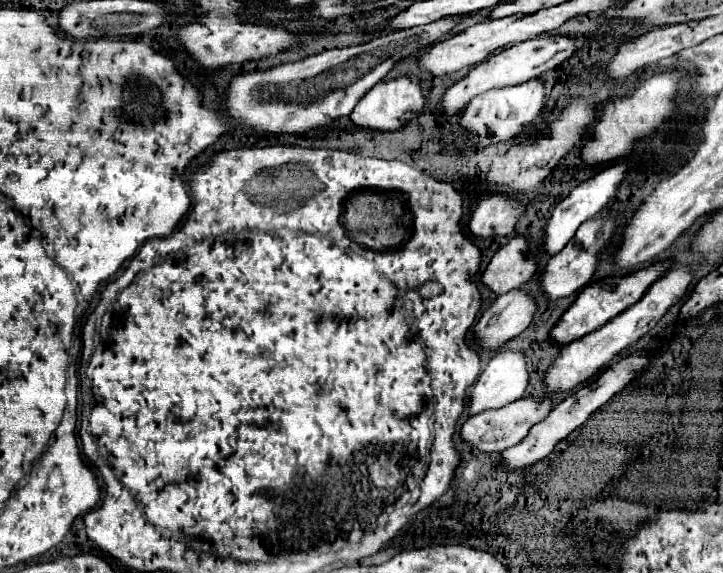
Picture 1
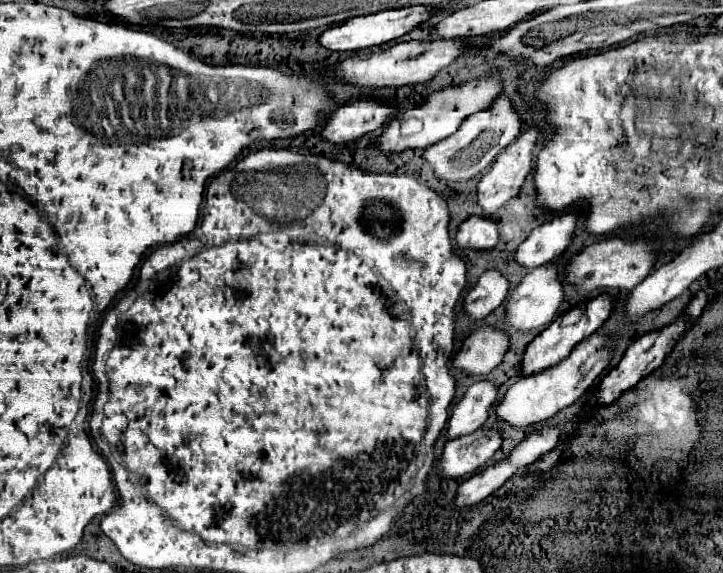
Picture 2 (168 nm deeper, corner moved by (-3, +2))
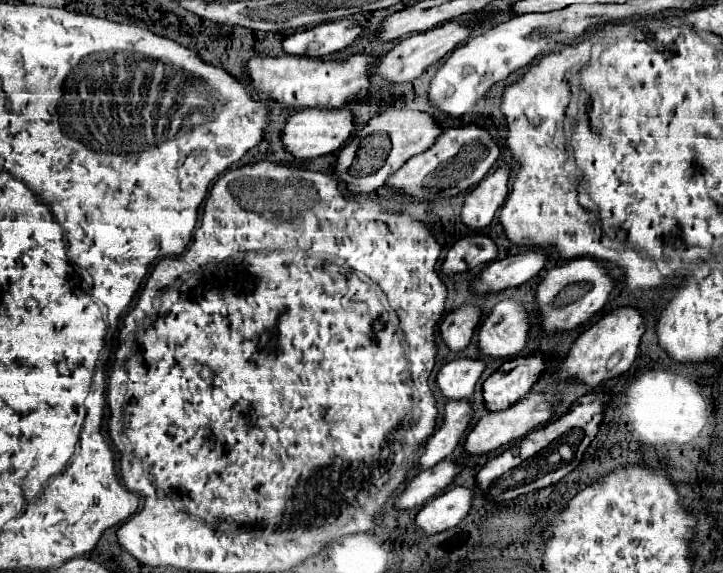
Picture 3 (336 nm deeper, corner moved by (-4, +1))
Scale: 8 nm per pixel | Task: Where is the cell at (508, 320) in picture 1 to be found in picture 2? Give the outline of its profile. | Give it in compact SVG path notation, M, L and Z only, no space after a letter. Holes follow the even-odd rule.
M484 326L472 332L454 358L454 368L468 376L484 376L492 372L508 350L508 334L504 330Z

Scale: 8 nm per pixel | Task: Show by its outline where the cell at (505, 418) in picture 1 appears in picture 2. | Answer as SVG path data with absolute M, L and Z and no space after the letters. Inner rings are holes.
M480 428L474 434L460 436L452 442L446 442L444 452L436 466L436 474L440 478L460 478L466 474L474 474L494 456L494 452L500 446L502 438L488 436L486 428Z

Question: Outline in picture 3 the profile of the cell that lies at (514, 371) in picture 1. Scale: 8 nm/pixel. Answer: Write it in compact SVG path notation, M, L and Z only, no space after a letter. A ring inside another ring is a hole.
M469 399L449 401L445 405L445 417L443 417L441 427L425 443L425 453L419 459L421 469L433 467L435 463L439 463L441 459L445 459L453 453L453 449L457 447L465 429L469 427L469 421L473 419L473 415L475 415L475 411L473 411L473 405Z

